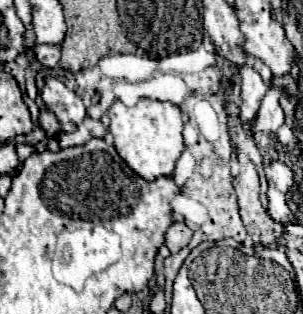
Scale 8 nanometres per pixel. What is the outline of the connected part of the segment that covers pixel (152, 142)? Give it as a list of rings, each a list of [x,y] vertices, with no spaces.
[[[141,98],[135,106],[125,106],[121,100],[115,100],[109,108],[113,144],[119,156],[145,180],[157,180],[159,176],[171,176],[175,162],[185,150],[183,144],[183,116],[177,104],[159,102],[151,98]]]

